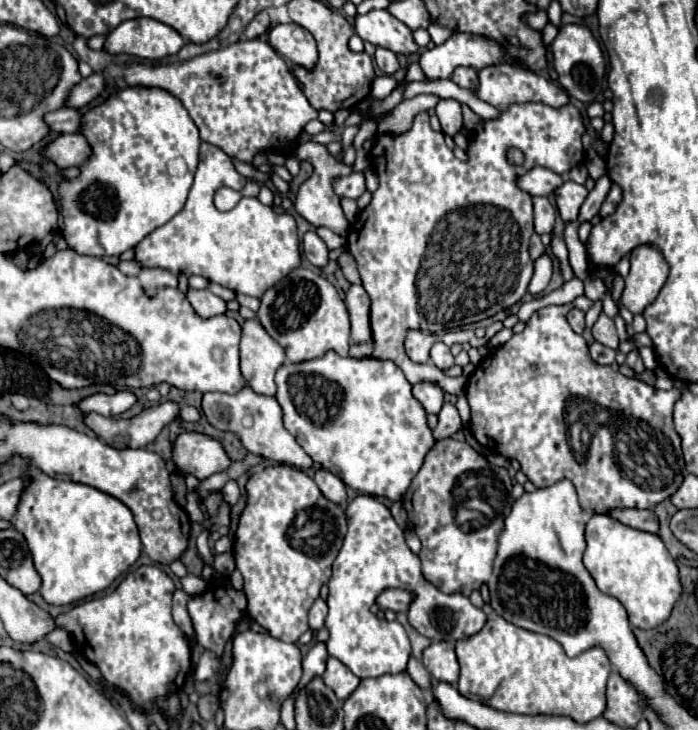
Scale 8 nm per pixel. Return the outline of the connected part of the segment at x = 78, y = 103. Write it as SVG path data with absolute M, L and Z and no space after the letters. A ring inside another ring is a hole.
M91 73L89 77L83 77L75 87L71 87L65 107L79 109L79 107L87 105L103 91L103 85L105 85L105 79L99 73Z

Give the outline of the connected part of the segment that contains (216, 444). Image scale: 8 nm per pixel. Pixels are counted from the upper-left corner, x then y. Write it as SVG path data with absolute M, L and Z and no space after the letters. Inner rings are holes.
M185 431L173 441L171 461L183 475L193 475L199 481L231 467L221 441L197 431ZM189 445L191 449L185 449Z

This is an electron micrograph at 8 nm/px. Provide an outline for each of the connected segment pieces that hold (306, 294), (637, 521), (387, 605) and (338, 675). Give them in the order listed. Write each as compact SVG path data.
M297 267L285 279L275 283L261 297L257 319L263 329L279 341L289 363L301 363L321 357L325 351L349 355L349 315L337 289L321 275Z
M611 509L609 515L613 515L617 521L621 521L623 525L629 525L633 529L641 529L641 531L649 531L649 533L657 533L659 523L657 517L651 509Z
M387 589L377 597L377 605L381 609L391 609L391 611L407 611L411 603L411 593L403 591L403 589Z
M329 657L327 661L327 671L323 673L323 681L329 689L335 691L335 695L345 701L353 691L355 687L359 685L359 677L355 677L339 659L335 657Z

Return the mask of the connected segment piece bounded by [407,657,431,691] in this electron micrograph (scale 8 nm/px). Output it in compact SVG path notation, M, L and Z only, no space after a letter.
M413 657L409 659L407 673L411 675L411 679L413 679L413 681L423 689L423 691L431 689L431 675L429 675L429 673L427 673L427 669L425 669L421 663L417 663Z

